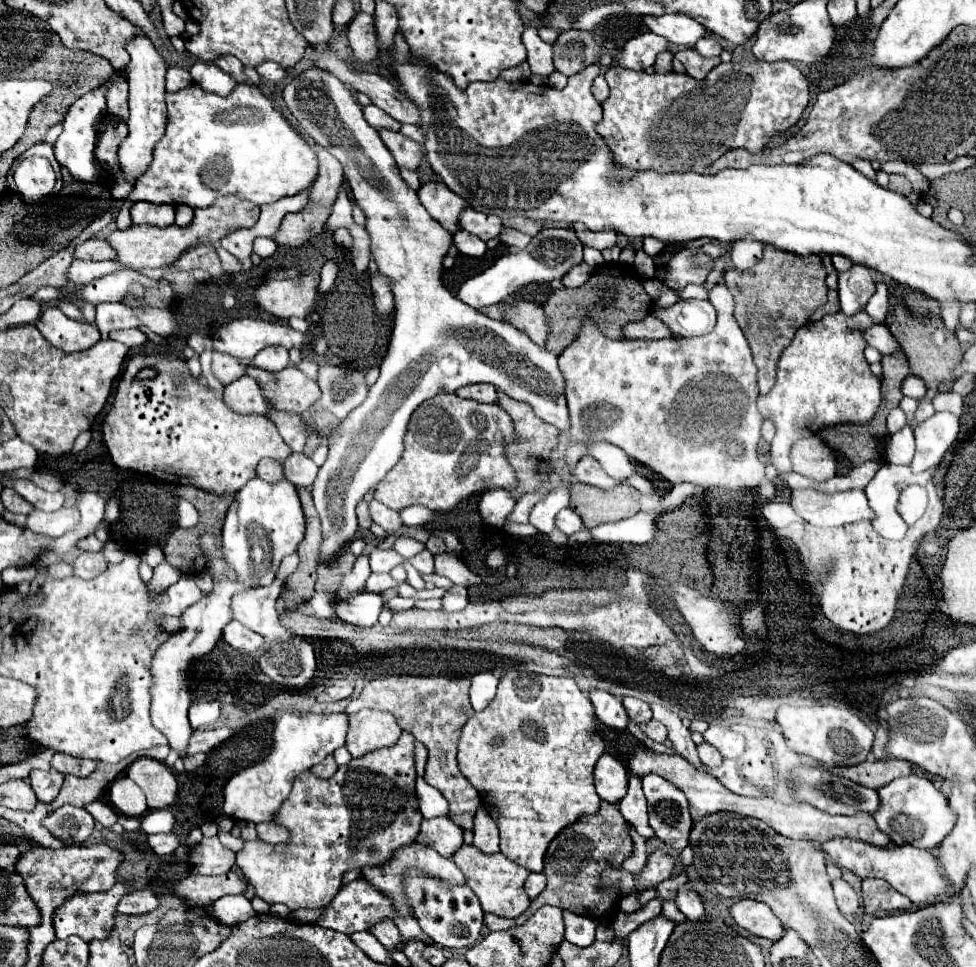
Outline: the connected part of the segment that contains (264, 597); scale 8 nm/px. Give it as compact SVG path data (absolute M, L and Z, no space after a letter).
M275 579L273 585L269 587L257 587L257 589L249 589L241 595L237 595L233 599L233 615L237 621L241 621L243 625L251 627L255 633L259 633L265 639L265 645L259 651L259 667L261 671L279 685L285 685L289 689L303 689L305 685L309 685L309 681L315 675L317 669L317 659L315 659L315 651L309 639L301 639L301 643L289 643L293 633L287 631L281 623L279 623L279 613L277 613L277 599L279 593L283 589L285 581Z

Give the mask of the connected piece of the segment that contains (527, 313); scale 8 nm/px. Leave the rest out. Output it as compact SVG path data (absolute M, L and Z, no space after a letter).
M521 303L521 307L513 307L513 311L509 311L509 319L505 323L517 327L521 333L527 333L527 337L533 343L545 349L545 341L549 337L549 325L541 305Z

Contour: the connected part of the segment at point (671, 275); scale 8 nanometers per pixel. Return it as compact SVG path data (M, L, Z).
M711 241L699 249L679 249L667 263L665 263L665 273L657 275L657 279L671 287L681 291L685 285L689 283L705 283L707 275L711 273L715 261L719 255L727 253L727 249L717 243Z

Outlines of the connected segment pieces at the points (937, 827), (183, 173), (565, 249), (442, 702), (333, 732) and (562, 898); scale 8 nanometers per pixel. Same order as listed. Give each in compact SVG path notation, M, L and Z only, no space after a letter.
M907 775L891 781L879 789L879 809L875 811L875 821L881 831L891 837L895 845L915 845L921 849L935 849L941 839L949 835L957 817L953 815L947 797L935 787L933 781L917 775Z
M189 83L185 89L167 93L167 129L161 141L153 151L153 163L149 171L135 183L135 191L122 201L115 220L119 230L132 225L129 209L137 201L149 201L157 205L189 205L189 207L209 207L213 199L221 195L239 195L255 205L265 205L279 201L283 197L293 197L305 191L319 173L319 161L315 151L307 145L307 141L297 133L297 129L285 119L281 109L269 101L267 95L261 93L259 87L249 83L239 83L227 97L215 95L199 87L197 83Z
M543 229L531 239L531 243L521 253L505 255L487 271L467 279L459 287L457 297L475 309L497 305L503 299L507 299L509 295L513 295L517 289L521 289L529 283L543 283L543 281L551 281L551 279L561 279L573 265L583 261L581 251L583 251L583 245L577 239L573 229Z
M387 675L371 681L357 699L347 705L347 713L361 709L379 709L395 715L397 725L403 731L409 731L417 741L425 743L429 749L429 759L425 767L425 781L443 793L449 801L449 819L461 829L473 831L473 815L477 813L481 799L477 789L461 775L457 767L457 743L461 737L461 727L475 713L469 703L469 685L465 677L413 677L413 675Z
M283 713L275 721L273 731L273 747L265 761L251 765L235 773L225 785L225 803L223 809L231 819L263 823L273 821L279 813L281 803L289 797L293 781L299 773L311 769L315 763L331 755L337 747L345 745L347 733L347 713L333 713L333 715L295 715Z
M601 801L601 809L595 815L581 817L577 823L565 827L551 841L547 855L545 855L545 869L543 869L547 877L547 887L543 889L543 893L537 899L531 901L529 909L517 919L503 919L503 917L485 913L485 925L491 931L511 929L511 927L525 923L529 915L533 915L539 907L557 905L559 909L565 909L575 915L593 917L597 923L611 927L617 917L619 903L613 903L613 891L597 891L597 887L601 885L601 875L605 871L605 865L621 867L631 847L633 847L633 841L627 835L627 823L619 815L617 805L609 805L607 801Z

